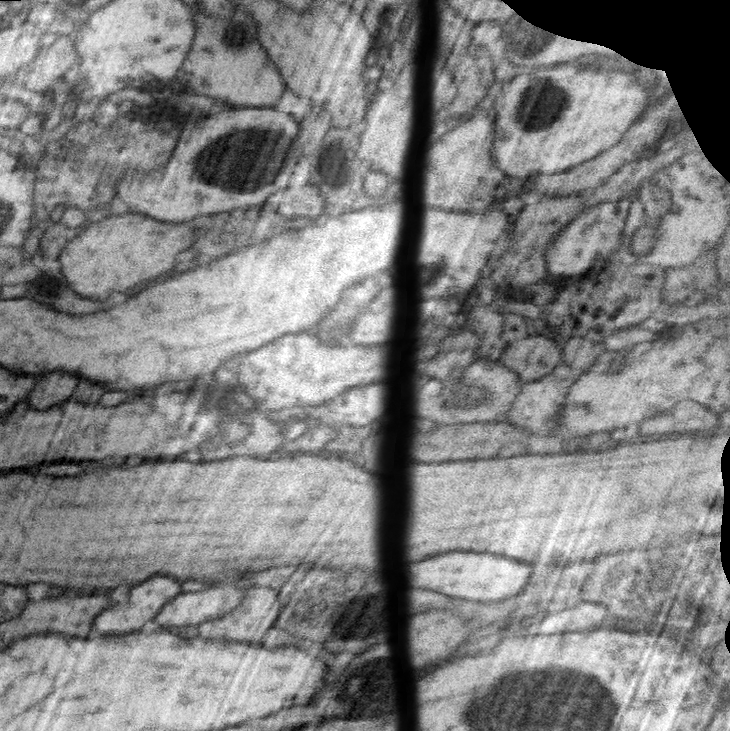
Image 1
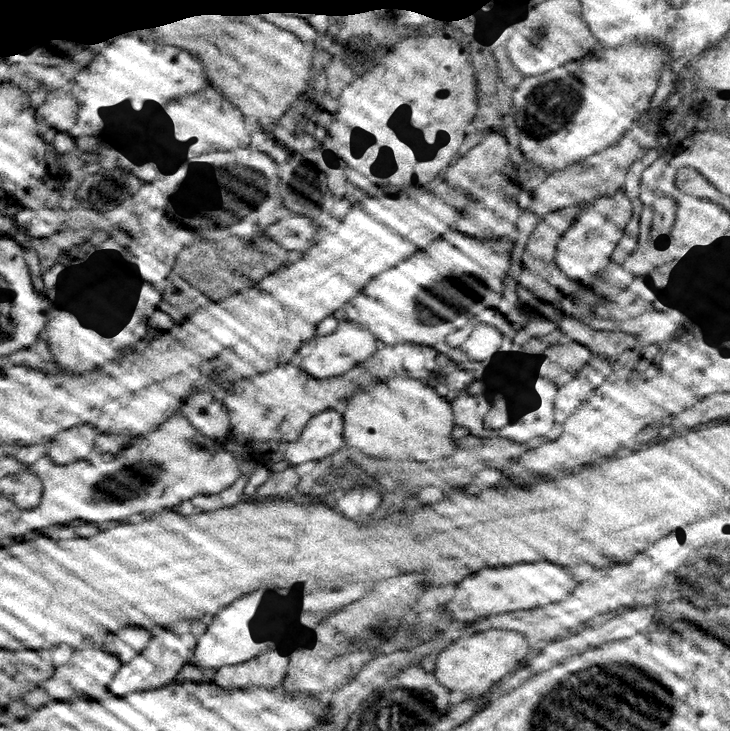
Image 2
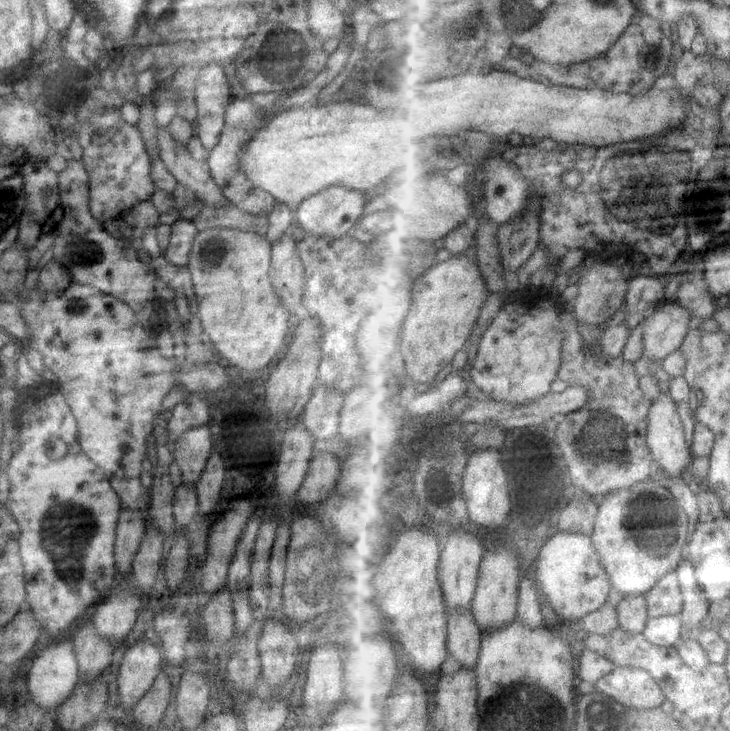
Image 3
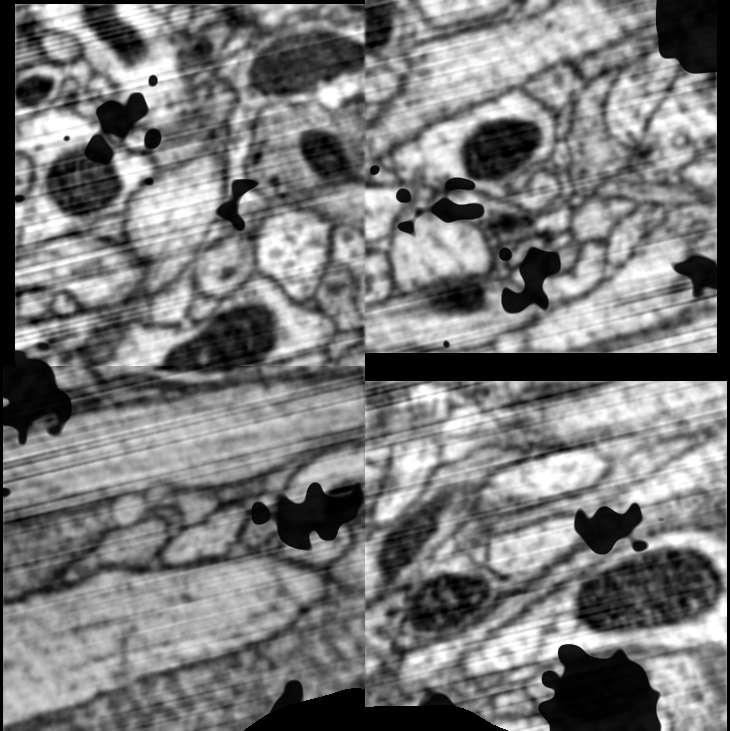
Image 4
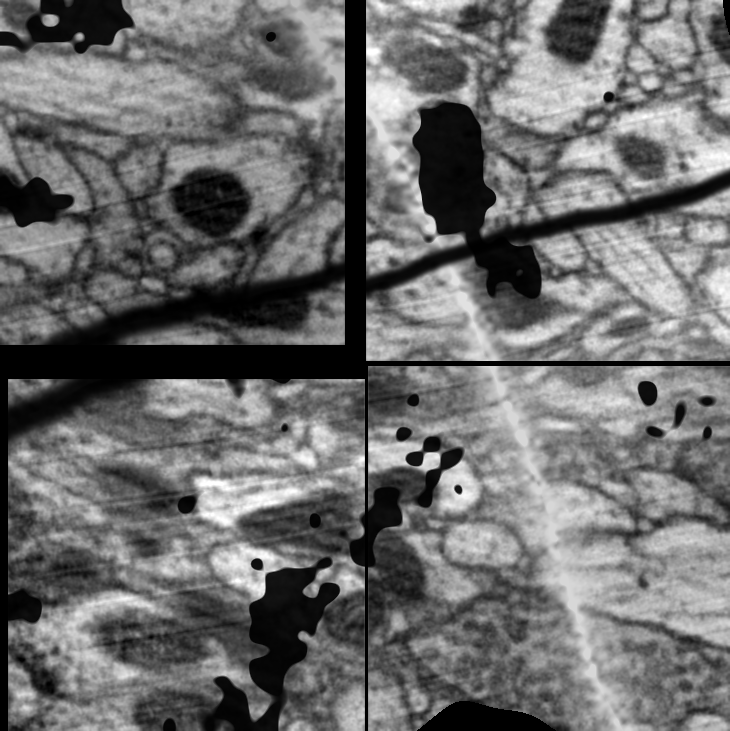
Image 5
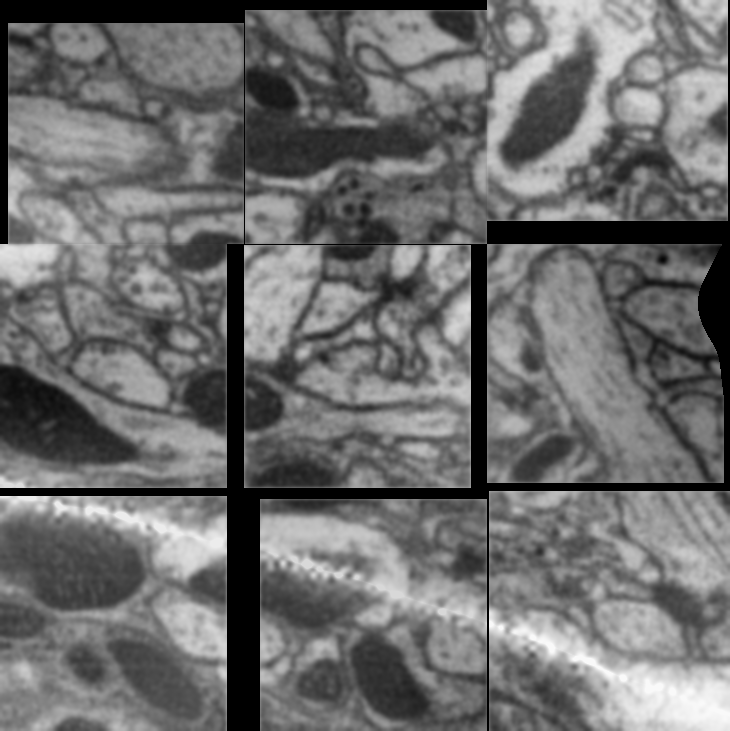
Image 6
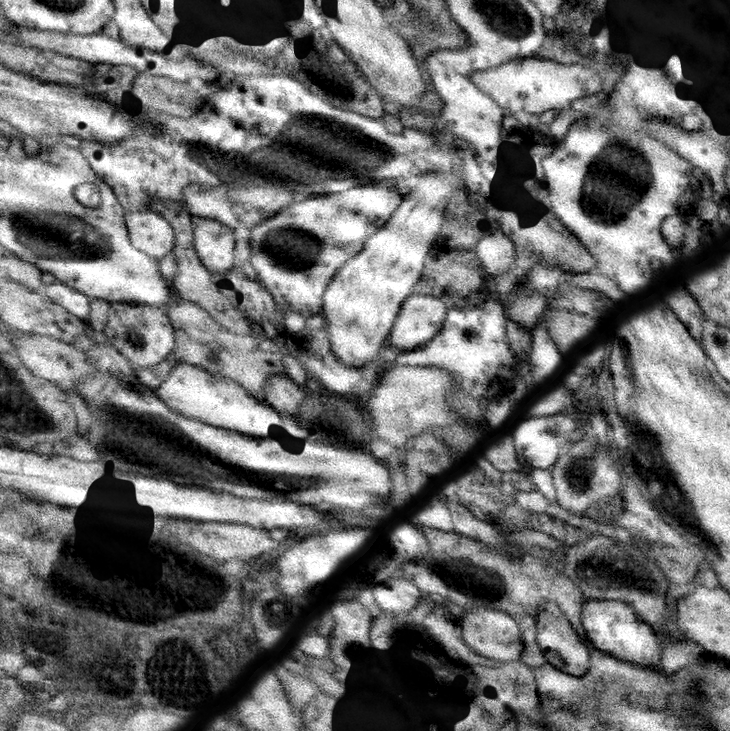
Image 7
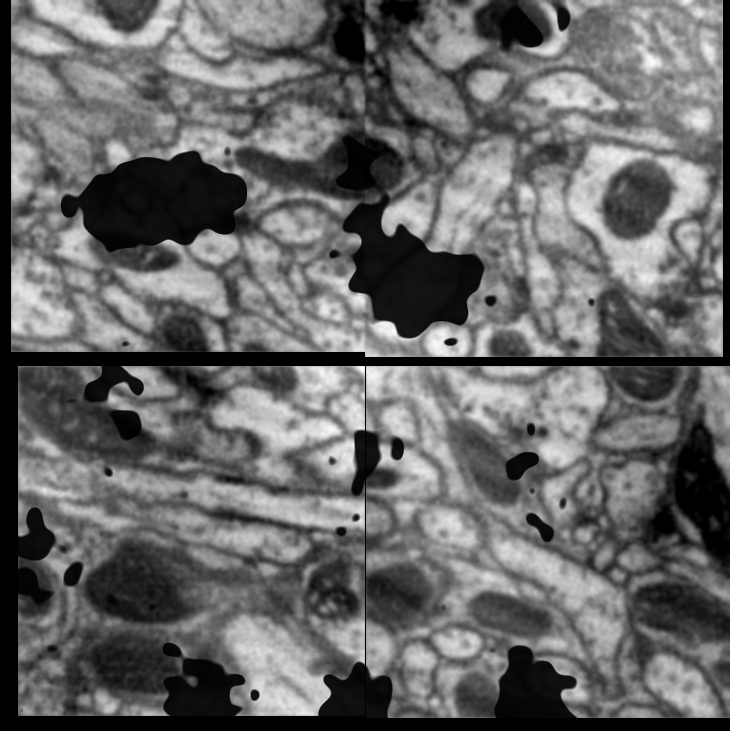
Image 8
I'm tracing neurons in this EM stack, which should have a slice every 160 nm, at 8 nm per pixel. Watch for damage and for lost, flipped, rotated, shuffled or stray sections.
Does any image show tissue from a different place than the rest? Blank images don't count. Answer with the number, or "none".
3

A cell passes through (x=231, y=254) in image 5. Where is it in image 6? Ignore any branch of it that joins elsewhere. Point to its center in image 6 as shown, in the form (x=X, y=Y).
(x=148, y=287)

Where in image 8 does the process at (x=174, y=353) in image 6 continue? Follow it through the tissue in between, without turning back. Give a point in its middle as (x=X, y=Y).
(x=354, y=414)

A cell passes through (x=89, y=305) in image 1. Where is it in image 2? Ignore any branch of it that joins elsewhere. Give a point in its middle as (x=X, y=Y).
(x=35, y=356)

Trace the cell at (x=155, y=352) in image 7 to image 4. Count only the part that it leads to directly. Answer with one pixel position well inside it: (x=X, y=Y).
(x=622, y=239)

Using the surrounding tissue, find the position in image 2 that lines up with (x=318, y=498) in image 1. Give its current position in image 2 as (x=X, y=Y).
(x=303, y=533)

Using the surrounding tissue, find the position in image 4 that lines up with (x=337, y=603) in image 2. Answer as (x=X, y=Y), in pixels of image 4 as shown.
(x=402, y=482)

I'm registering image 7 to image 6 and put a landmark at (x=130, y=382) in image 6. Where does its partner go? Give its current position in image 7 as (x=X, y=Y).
(x=224, y=400)

